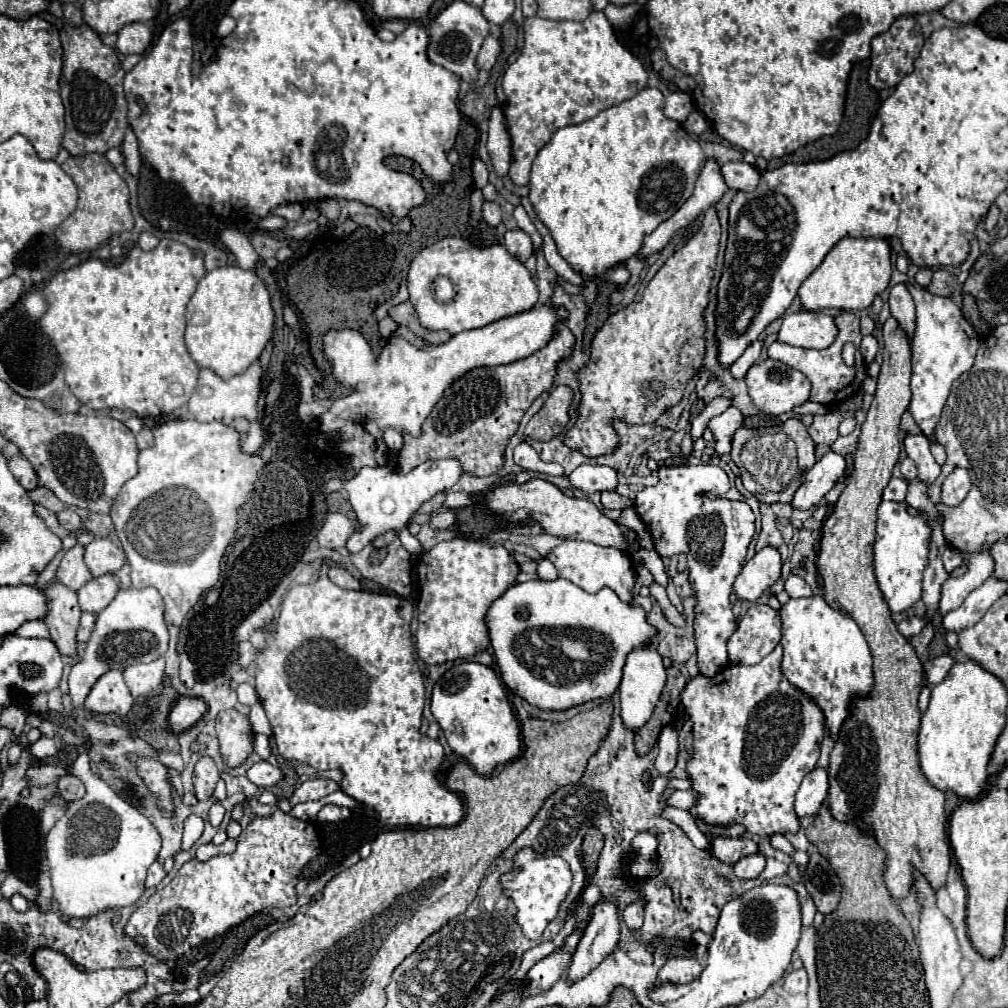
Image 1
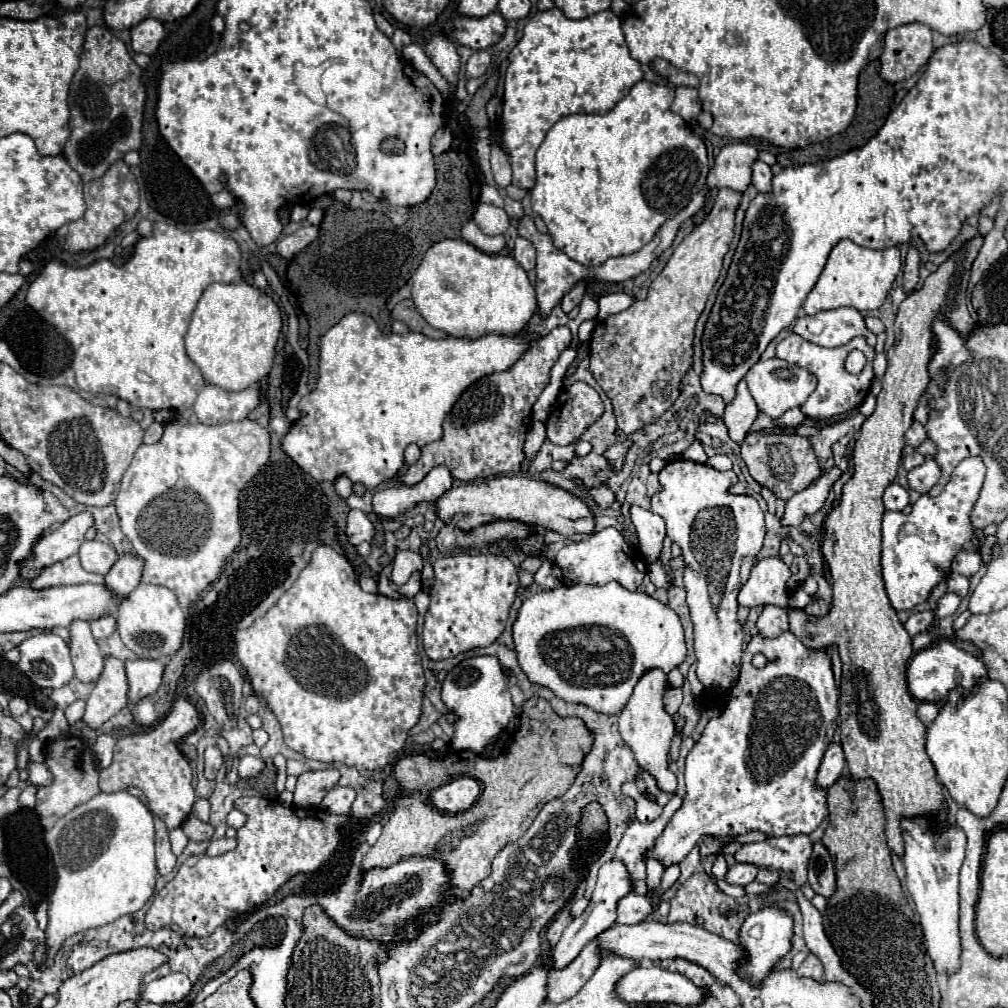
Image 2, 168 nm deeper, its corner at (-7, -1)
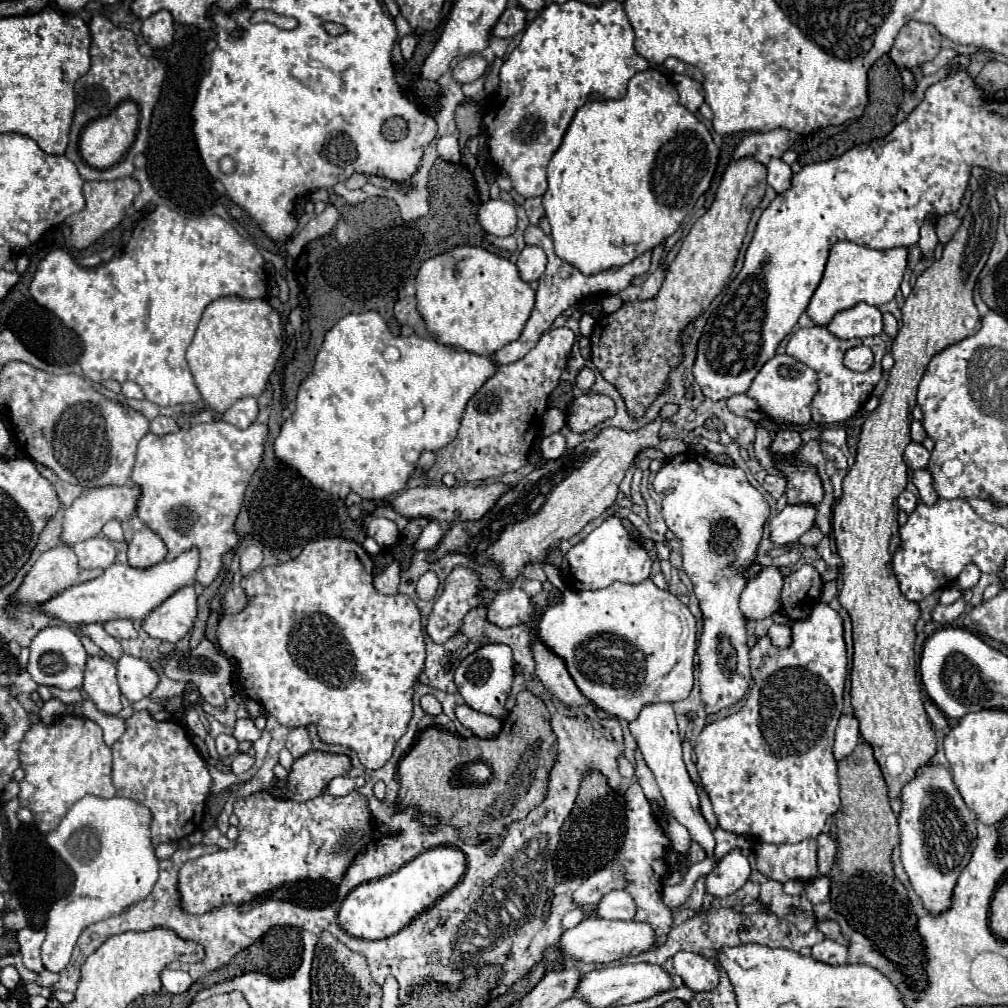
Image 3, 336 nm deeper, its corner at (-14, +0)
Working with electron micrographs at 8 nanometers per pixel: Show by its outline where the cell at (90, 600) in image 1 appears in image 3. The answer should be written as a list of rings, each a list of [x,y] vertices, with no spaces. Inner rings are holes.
[[[148,527],[140,529],[128,543],[128,565],[130,567],[152,567],[166,557],[166,545]]]

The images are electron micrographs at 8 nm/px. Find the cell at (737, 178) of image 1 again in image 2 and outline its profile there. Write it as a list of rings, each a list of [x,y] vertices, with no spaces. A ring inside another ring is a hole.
[[[757,160],[757,162],[753,164],[753,180],[751,180],[751,184],[753,184],[759,192],[769,192],[769,190],[771,190],[771,178],[773,178],[771,168],[769,168],[765,162]]]

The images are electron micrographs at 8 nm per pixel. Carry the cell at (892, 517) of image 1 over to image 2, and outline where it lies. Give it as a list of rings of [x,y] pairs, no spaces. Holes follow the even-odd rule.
[[[971,456],[965,458],[953,472],[949,484],[943,488],[943,492],[935,498],[931,496],[921,496],[915,504],[911,514],[903,512],[885,512],[885,518],[882,522],[882,546],[881,546],[881,569],[889,600],[893,602],[895,610],[911,610],[913,606],[925,602],[933,588],[949,576],[951,572],[951,562],[953,558],[963,552],[963,550],[979,550],[981,540],[975,536],[975,528],[969,520],[969,514],[973,510],[973,504],[979,496],[981,484],[985,478],[985,464],[981,456]]]

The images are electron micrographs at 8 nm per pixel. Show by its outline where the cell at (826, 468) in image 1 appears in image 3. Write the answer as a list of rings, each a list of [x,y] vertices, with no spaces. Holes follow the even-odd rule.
[[[812,503],[786,505],[772,521],[770,521],[770,537],[778,545],[794,543],[802,533],[806,533],[814,525],[816,507]]]

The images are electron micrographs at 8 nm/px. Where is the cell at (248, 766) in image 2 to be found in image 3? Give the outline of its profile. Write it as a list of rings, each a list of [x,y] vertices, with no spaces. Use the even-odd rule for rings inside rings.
[[[236,753],[234,761],[232,761],[232,771],[236,775],[240,775],[244,771],[250,771],[252,765],[254,765],[254,757],[252,755],[248,755],[248,753]]]

